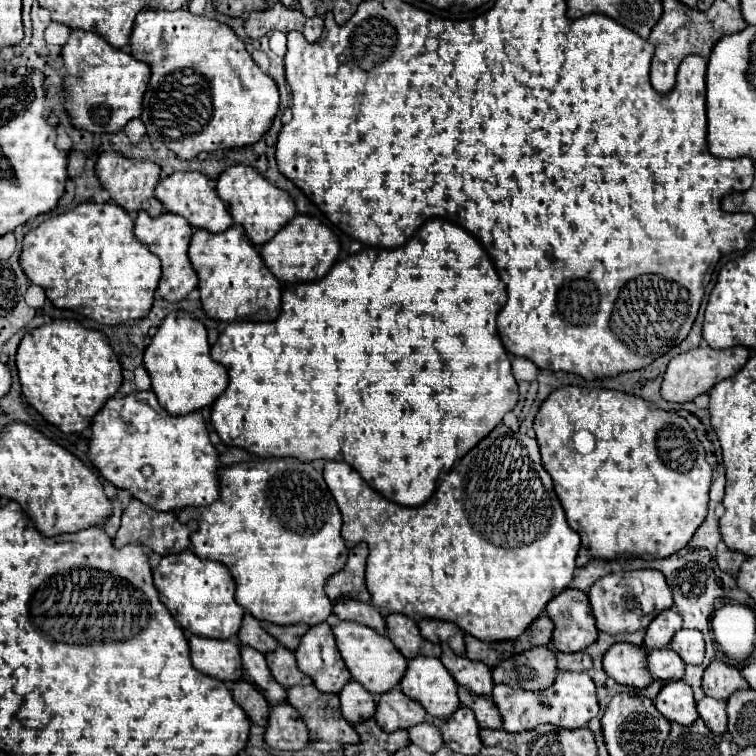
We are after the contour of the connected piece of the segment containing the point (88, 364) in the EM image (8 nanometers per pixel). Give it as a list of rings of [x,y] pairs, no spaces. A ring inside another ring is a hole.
[[[53,320],[51,324],[43,324],[25,334],[17,350],[17,372],[27,402],[47,422],[61,428],[61,432],[83,432],[105,400],[109,400],[121,386],[121,362],[117,360],[117,354],[101,332],[81,326],[77,320]]]

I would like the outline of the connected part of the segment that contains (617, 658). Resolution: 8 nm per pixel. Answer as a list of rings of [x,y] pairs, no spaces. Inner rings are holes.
[[[629,642],[613,644],[603,656],[603,668],[607,676],[611,676],[619,684],[645,688],[651,680],[645,650]]]

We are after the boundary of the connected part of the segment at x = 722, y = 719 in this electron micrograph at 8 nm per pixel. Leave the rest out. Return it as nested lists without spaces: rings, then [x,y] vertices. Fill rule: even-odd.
[[[705,696],[697,702],[697,712],[715,734],[723,734],[727,730],[725,700],[713,700],[713,698]]]

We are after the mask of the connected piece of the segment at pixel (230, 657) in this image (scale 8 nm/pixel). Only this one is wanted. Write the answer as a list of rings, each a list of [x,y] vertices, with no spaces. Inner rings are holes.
[[[191,636],[189,646],[191,662],[197,670],[227,682],[235,682],[241,678],[241,656],[237,642]]]

